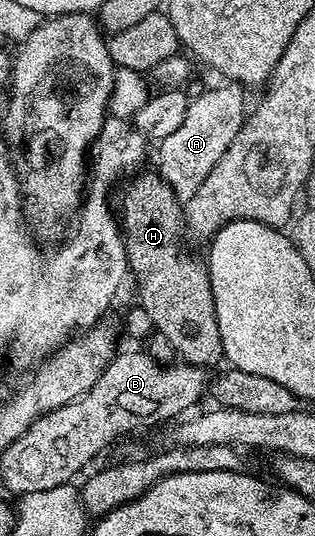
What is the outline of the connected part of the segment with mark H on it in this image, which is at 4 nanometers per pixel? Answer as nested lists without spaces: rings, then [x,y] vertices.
[[[141,171],[135,175],[122,198],[120,208],[120,226],[126,244],[126,258],[129,271],[136,278],[138,286],[138,304],[152,319],[155,331],[168,339],[181,362],[196,365],[198,368],[209,369],[223,361],[223,342],[220,339],[219,323],[216,322],[215,299],[212,298],[210,271],[184,248],[181,238],[185,235],[185,209],[183,203],[172,190],[169,183],[157,171]]]

